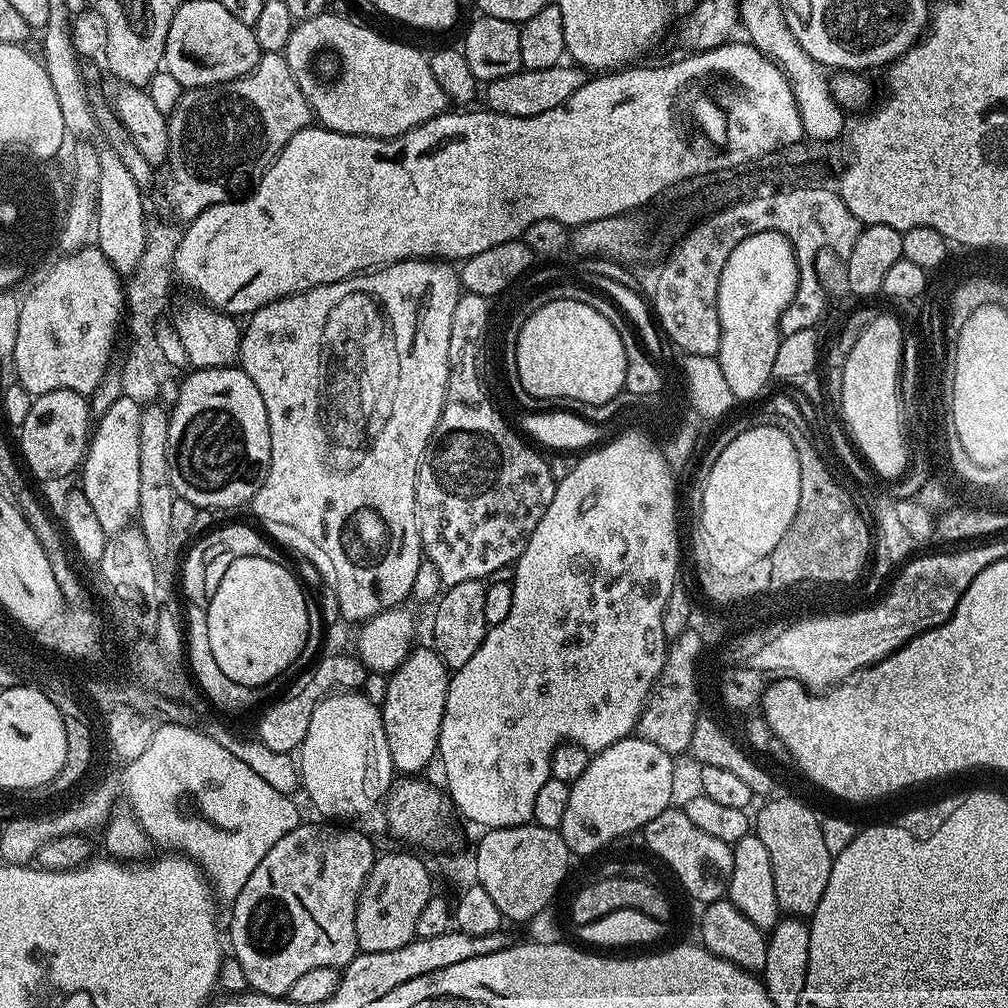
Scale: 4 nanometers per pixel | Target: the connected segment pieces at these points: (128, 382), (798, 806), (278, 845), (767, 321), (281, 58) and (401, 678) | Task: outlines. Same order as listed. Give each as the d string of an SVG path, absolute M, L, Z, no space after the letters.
M160 224L153 225L150 230L147 245L144 247L142 258L139 259L138 266L129 275L125 287L125 299L127 311L130 310L130 318L126 320L126 328L130 330L130 350L126 354L123 366L120 366L120 385L123 395L132 398L141 406L153 403L160 394L161 383L169 377L170 370L166 365L162 350L158 350L157 342L157 322L163 317L166 304L164 302L168 294L168 286L172 283L170 273L173 254L176 253L176 241L179 239L179 229L172 226Z
M779 796L765 799L756 816L754 812L754 834L762 838L762 846L766 846L766 851L770 853L774 890L778 894L781 913L808 918L818 902L822 902L822 894L826 894L833 856L830 850L826 850L821 817L816 816L815 810L796 796Z
M302 822L290 834L278 838L266 858L254 866L254 874L246 878L246 886L242 886L238 898L231 901L232 925L226 928L227 935L228 932L232 935L230 952L242 966L242 974L246 974L253 992L287 997L290 986L301 974L318 970L318 966L343 970L358 954L356 907L378 852L372 849L371 838L356 828L348 828L352 826L319 823Z
M763 232L762 234L754 234L750 238L746 238L734 248L730 254L730 258L726 260L726 266L722 268L722 278L718 284L718 298L716 299L718 318L720 319L720 351L718 359L722 366L722 374L726 374L726 389L729 393L733 392L731 395L737 401L739 401L738 399L754 399L767 386L768 380L771 381L773 379L774 354L778 354L778 346L782 339L780 335L780 316L786 310L786 306L790 306L790 302L796 297L796 288L798 285L800 285L800 268L796 265L796 252L792 249L790 241L777 232Z
M281 51L263 53L259 62L254 66L254 70L250 70L246 75L240 76L236 80L231 80L225 84L213 84L210 88L184 90L180 95L180 101L176 103L172 112L167 113L166 119L168 122L168 159L166 161L166 169L168 168L168 204L172 207L173 214L181 222L187 222L193 220L198 214L202 214L202 210L206 210L210 206L224 204L228 200L235 200L251 193L254 186L259 184L261 178L268 173L268 167L274 163L280 149L286 146L286 142L290 142L290 138L294 138L294 134L298 134L302 129L309 127L313 123L314 117L312 107L306 102L298 82L295 81L294 74L291 73L290 66L287 64L285 53Z
M416 646L387 679L382 711L392 767L400 774L420 774L438 756L450 669L442 662L439 651L431 652L428 648Z

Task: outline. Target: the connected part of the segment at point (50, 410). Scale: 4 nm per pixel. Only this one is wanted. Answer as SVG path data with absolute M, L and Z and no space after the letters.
M50 390L50 394L35 397L30 406L30 414L26 414L26 422L18 429L20 436L20 452L24 455L23 463L28 463L27 471L40 480L64 480L72 471L79 469L84 462L84 455L88 450L90 429L94 424L94 416L90 411L89 397L78 394L74 390Z

